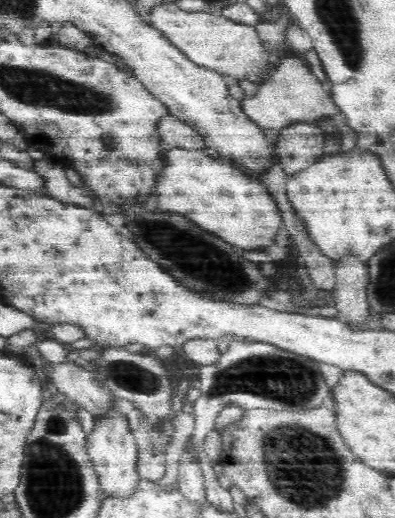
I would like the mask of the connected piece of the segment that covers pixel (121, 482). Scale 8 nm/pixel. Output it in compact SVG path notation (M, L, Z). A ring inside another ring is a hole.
M123 413L122 416L96 420L94 430L88 435L87 451L102 495L114 501L130 500L137 493L142 480L137 470L138 447L133 433L129 431L126 416Z

